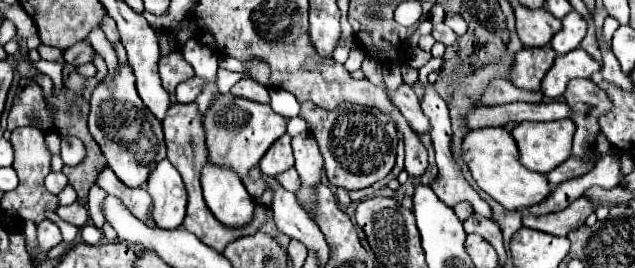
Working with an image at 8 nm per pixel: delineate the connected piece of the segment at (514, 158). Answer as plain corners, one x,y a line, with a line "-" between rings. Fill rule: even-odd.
482,127
468,131
462,141
462,161
468,165
478,187
498,201
504,209
526,209
540,203
548,193
548,181
542,173
528,171
518,161
518,147
504,127

